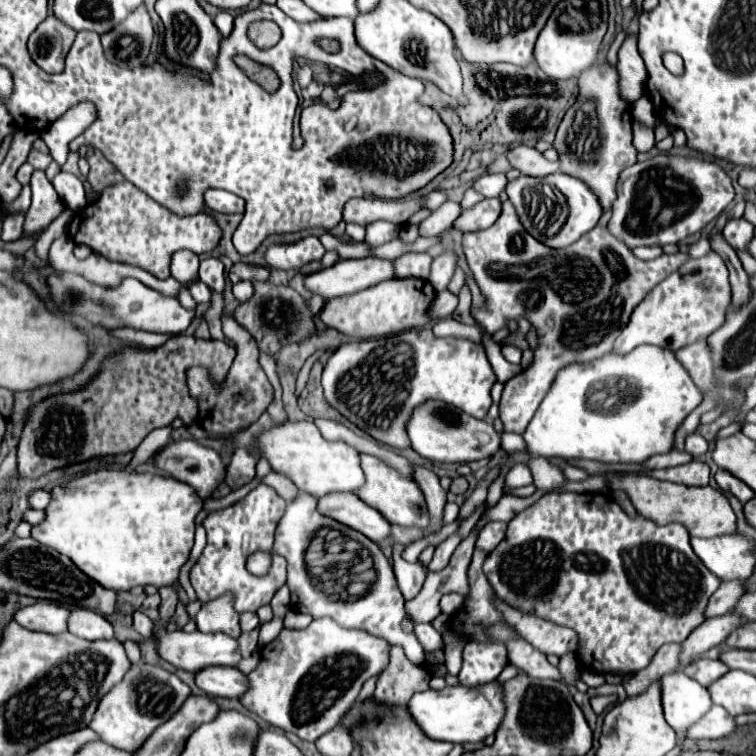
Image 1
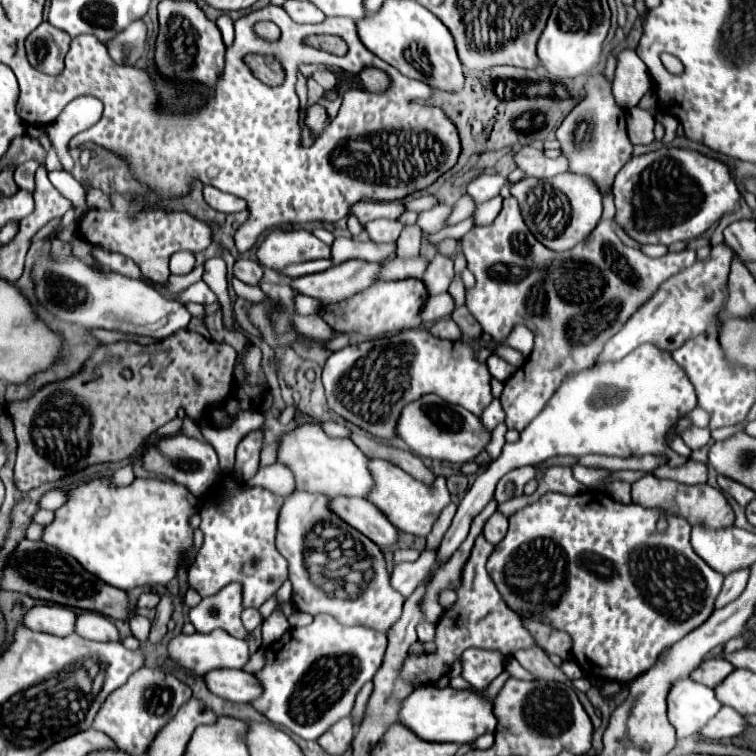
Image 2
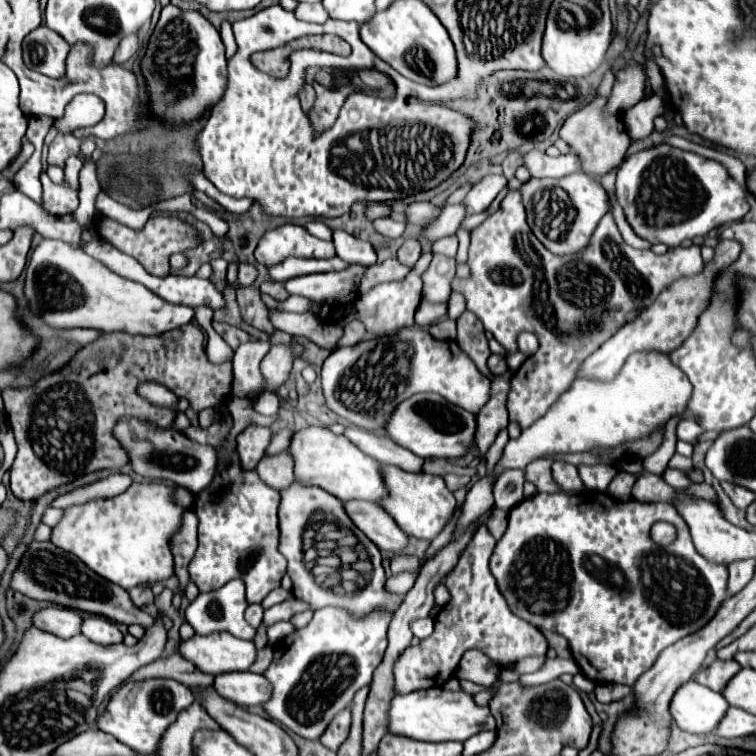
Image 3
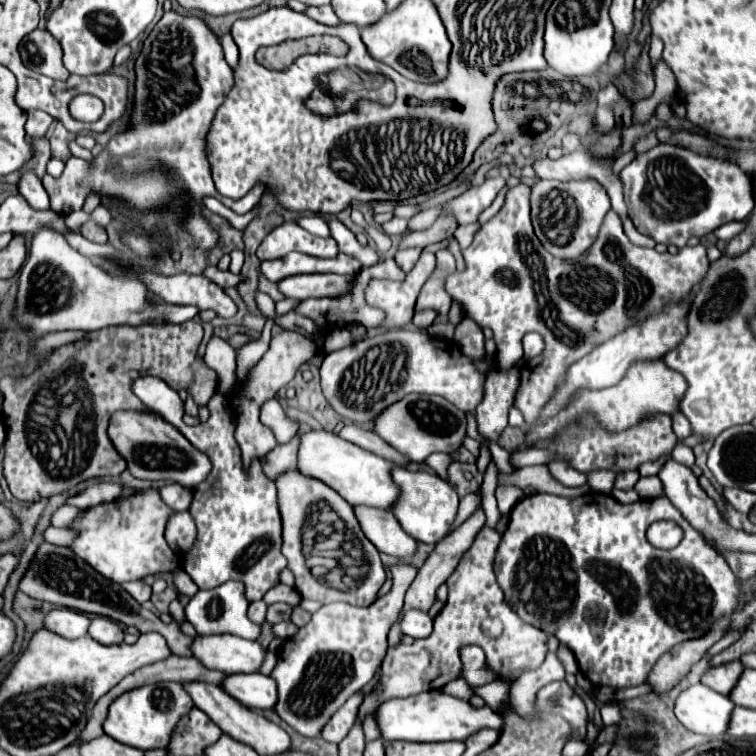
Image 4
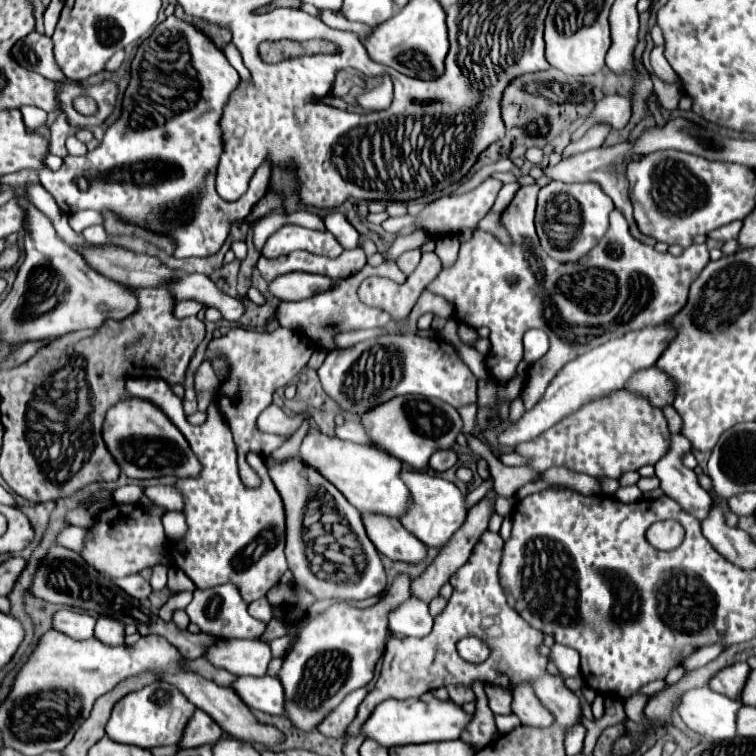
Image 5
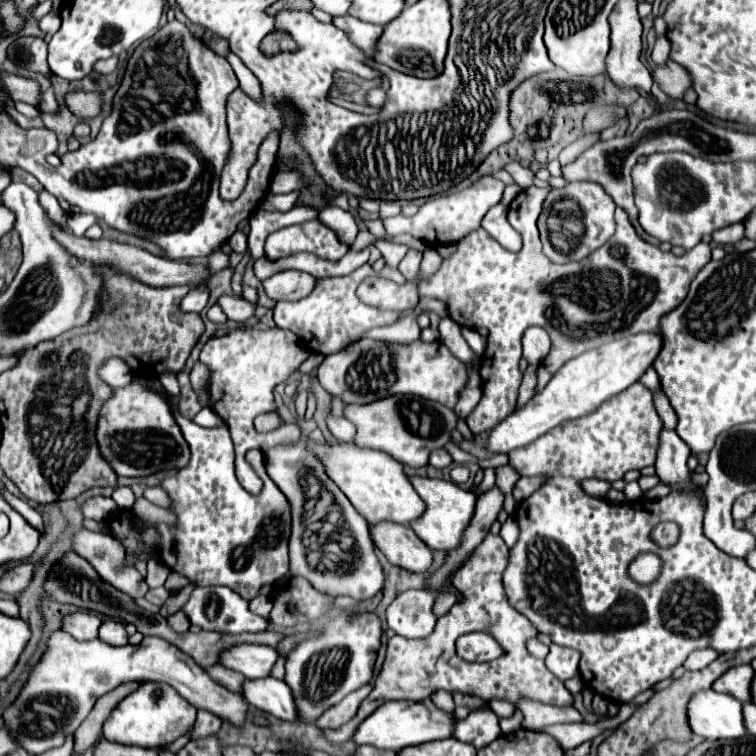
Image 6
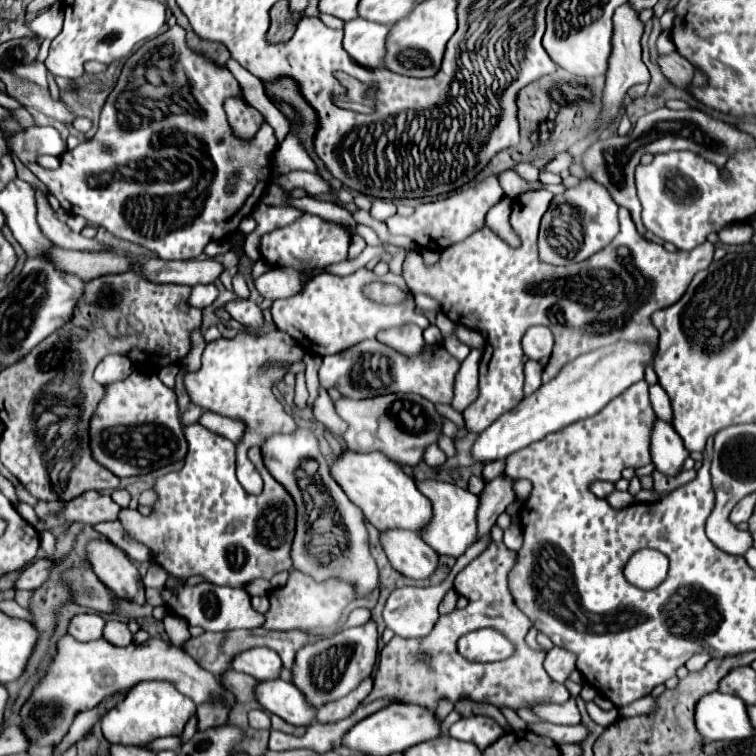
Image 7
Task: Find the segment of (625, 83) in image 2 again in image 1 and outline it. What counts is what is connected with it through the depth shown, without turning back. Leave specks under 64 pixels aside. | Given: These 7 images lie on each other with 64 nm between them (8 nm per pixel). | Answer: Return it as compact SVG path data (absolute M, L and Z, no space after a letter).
M626 36L620 52L618 52L618 88L620 96L634 104L642 94L646 94L646 66L636 48L636 36Z

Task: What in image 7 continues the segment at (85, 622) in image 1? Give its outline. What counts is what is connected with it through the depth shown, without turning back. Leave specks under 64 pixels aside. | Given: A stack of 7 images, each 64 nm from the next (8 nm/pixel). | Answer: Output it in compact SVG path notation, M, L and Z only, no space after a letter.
M110 620L104 628L104 638L108 642L112 642L114 646L128 646L132 644L132 632L128 630L128 626L120 620Z

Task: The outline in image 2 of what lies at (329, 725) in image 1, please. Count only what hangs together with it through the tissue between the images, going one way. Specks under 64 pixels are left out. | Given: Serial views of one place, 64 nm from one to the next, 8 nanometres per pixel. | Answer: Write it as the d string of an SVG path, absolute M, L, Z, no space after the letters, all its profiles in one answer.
M318 614L314 622L304 628L288 630L266 654L266 666L256 674L262 682L264 696L254 700L252 706L270 722L288 728L304 740L318 740L336 720L350 716L358 690L372 680L382 664L386 652L386 634L370 626L344 626L332 614Z

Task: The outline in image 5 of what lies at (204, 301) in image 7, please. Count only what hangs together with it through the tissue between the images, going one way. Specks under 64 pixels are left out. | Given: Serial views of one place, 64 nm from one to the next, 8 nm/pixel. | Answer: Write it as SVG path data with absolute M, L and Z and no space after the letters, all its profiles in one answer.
M180 300L176 304L176 318L186 318L186 316L196 316L202 310L202 304L198 300Z

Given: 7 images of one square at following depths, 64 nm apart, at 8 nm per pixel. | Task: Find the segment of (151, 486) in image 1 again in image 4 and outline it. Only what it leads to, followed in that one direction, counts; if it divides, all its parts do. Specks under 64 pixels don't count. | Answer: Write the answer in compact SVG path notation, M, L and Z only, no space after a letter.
M152 488L124 500L114 500L110 504L88 508L84 510L82 520L72 524L72 528L76 528L78 532L72 550L82 560L92 564L96 572L114 582L128 582L136 578L140 580L148 574L168 574L178 566L176 554L164 540L164 528L170 514L172 510L160 500L158 492Z

